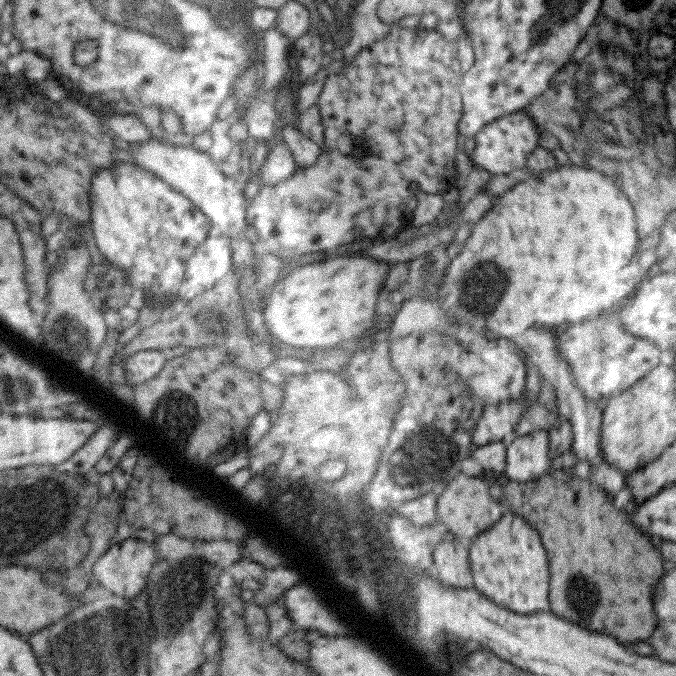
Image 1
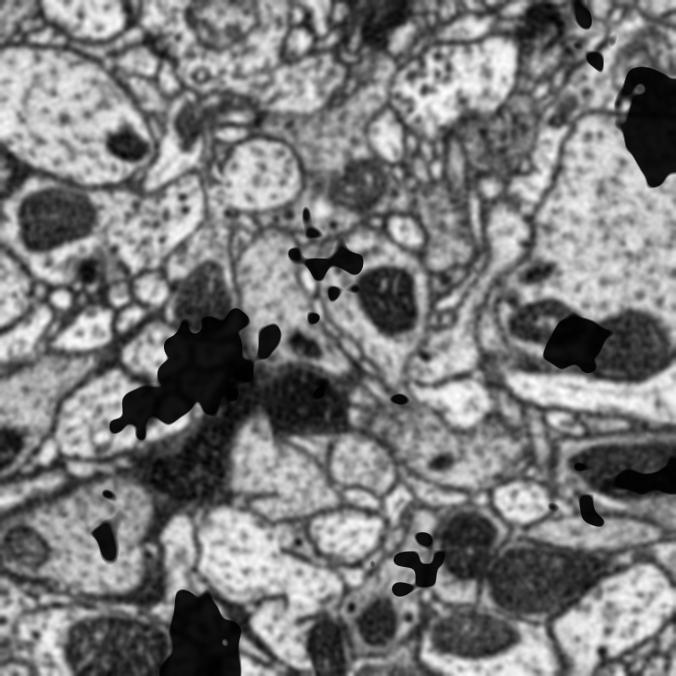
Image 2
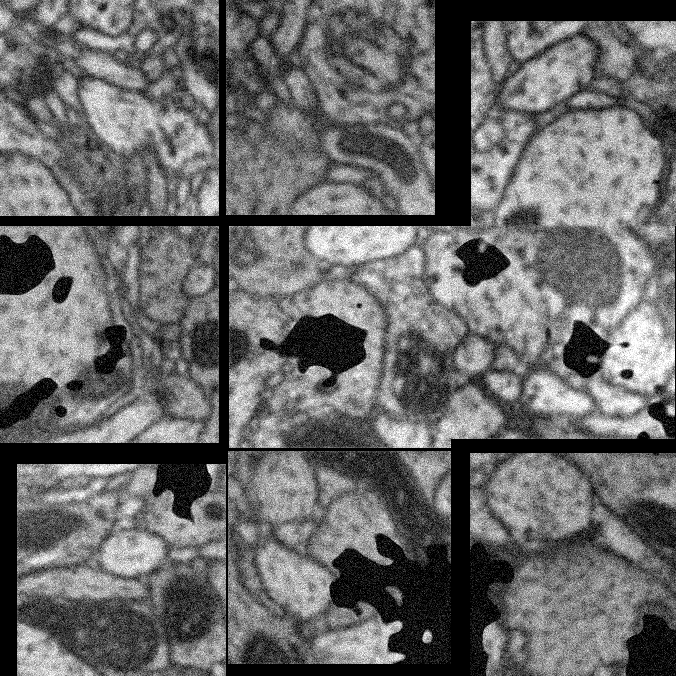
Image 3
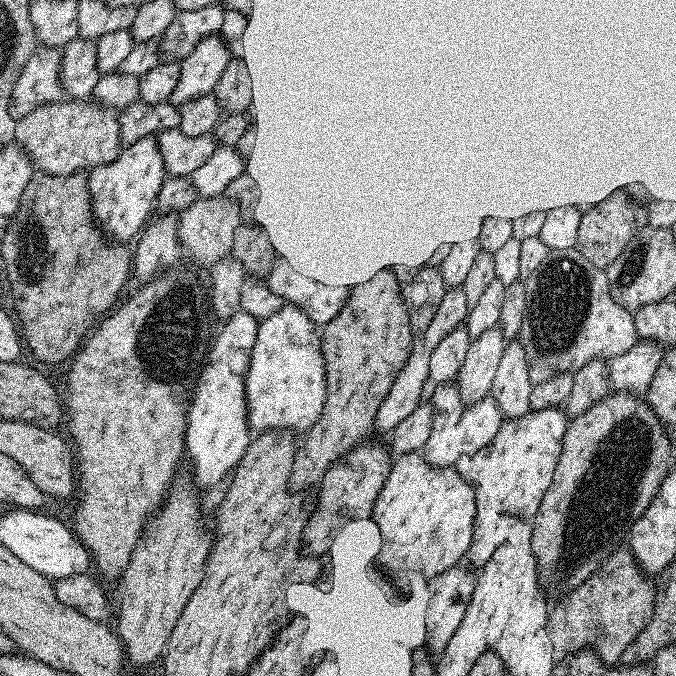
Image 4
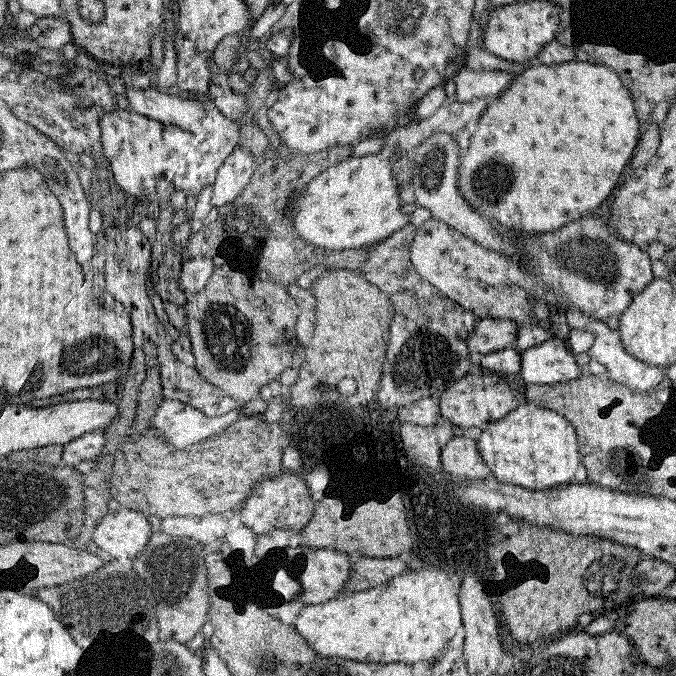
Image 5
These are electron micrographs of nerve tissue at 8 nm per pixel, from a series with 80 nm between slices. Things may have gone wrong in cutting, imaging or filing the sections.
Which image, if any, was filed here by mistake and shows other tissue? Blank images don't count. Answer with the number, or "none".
4

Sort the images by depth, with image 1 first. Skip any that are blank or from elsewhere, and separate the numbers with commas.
1, 5, 2, 3

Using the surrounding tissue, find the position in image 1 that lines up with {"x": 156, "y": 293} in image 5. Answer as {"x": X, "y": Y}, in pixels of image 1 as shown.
{"x": 105, "y": 375}

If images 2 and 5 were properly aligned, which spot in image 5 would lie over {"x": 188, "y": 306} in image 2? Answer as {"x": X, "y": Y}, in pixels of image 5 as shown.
{"x": 440, "y": 360}

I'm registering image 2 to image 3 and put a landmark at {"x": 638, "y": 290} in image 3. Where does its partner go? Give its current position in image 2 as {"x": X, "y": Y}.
{"x": 0, "y": 239}

